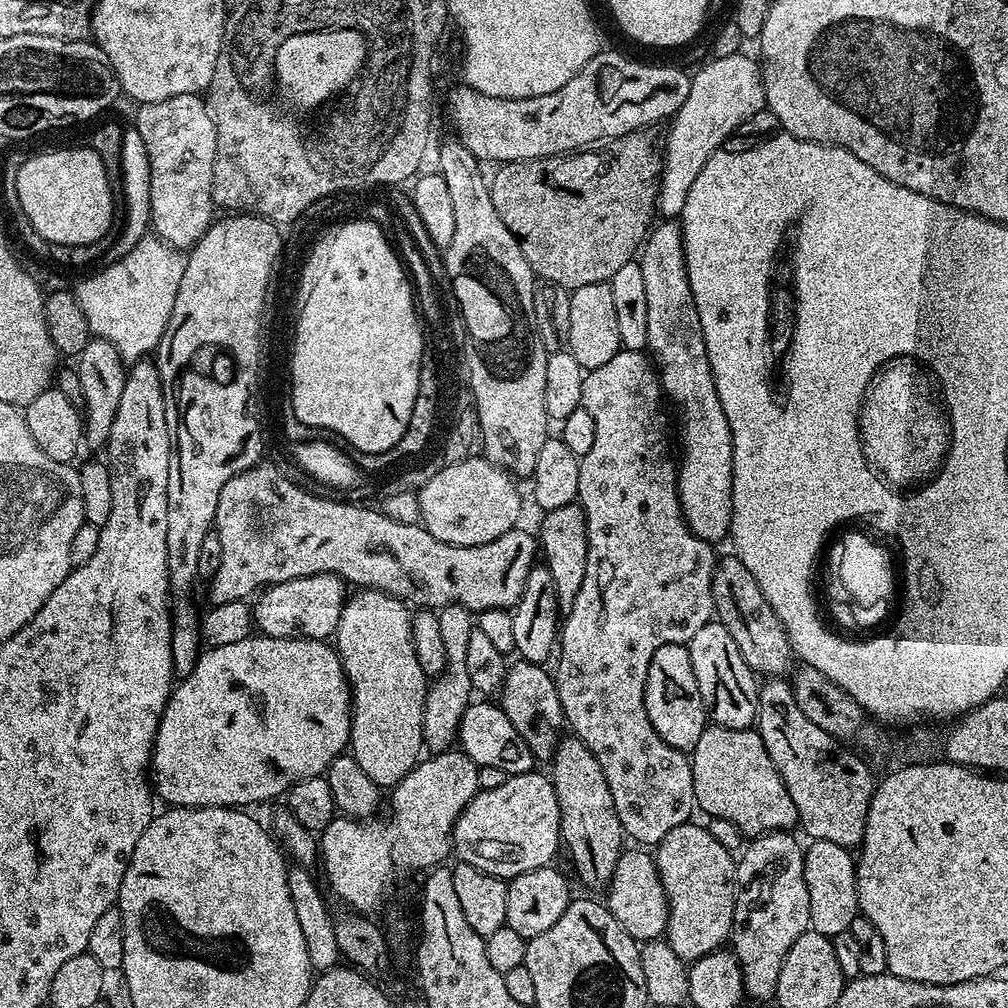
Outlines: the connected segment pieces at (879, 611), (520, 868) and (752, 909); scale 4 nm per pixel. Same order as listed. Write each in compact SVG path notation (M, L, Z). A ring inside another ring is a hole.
M848 532L828 552L828 592L834 599L840 600L844 612L860 628L872 628L888 612L892 604L892 595L898 592L898 572L892 569L892 560L884 553L880 544L875 544L868 536L860 532Z
M539 770L531 772L523 772L517 776L509 776L506 782L502 782L502 786L498 786L495 790L481 790L476 793L476 796L467 806L462 810L462 814L458 818L458 822L452 831L452 851L455 859L462 864L469 864L478 870L482 870L491 876L498 876L501 878L511 878L514 876L521 876L530 870L538 870L539 868L549 867L553 863L552 860L556 856L556 851L561 851L562 841L560 838L560 811L558 810L558 794L554 790L551 779L547 775L544 776Z
M785 830L757 836L736 860L736 905L730 948L740 963L744 995L751 999L753 996L756 1000L771 1001L775 997L778 974L782 974L782 962L786 962L790 946L810 928L810 894L804 877L805 845L792 835Z

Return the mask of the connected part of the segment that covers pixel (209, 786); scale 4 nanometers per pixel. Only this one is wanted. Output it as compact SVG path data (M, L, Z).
M253 634L234 642L230 646L218 646L201 651L196 668L183 677L173 687L160 725L156 731L156 741L152 744L152 762L150 780L157 797L165 800L165 805L178 808L234 808L252 806L263 800L272 800L275 796L283 797L291 785L300 780L324 776L330 762L338 758L349 747L352 739L352 690L348 686L348 676L340 661L335 647L323 640L305 640L303 638L274 638L263 634Z

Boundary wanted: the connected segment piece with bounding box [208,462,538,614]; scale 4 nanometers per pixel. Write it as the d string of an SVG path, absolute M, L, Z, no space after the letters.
M261 462L244 472L234 474L222 494L218 494L218 510L214 534L222 542L222 562L210 578L208 596L213 605L248 600L270 584L310 574L329 572L340 576L349 585L373 588L388 596L396 596L409 605L424 610L439 610L448 604L460 604L473 614L491 608L513 609L522 598L526 578L538 560L538 540L523 526L511 528L506 534L482 546L454 546L434 538L420 524L394 522L383 511L362 504L343 504L318 498L302 490L291 475L279 472L272 464Z

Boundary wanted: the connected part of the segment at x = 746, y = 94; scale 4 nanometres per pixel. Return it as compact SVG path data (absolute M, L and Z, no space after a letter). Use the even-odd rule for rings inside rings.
M744 55L709 59L709 64L704 64L696 73L694 71L691 73L690 94L686 94L686 102L682 102L675 116L671 117L672 129L668 132L668 141L664 140L662 144L663 168L660 171L658 197L658 212L661 217L679 217L686 206L686 194L690 186L694 186L694 178L698 178L698 170L706 166L710 154L721 151L727 145L724 143L727 142L728 136L735 137L738 126L742 126L746 118L765 111L764 77L761 65L755 59L752 61L750 57Z

